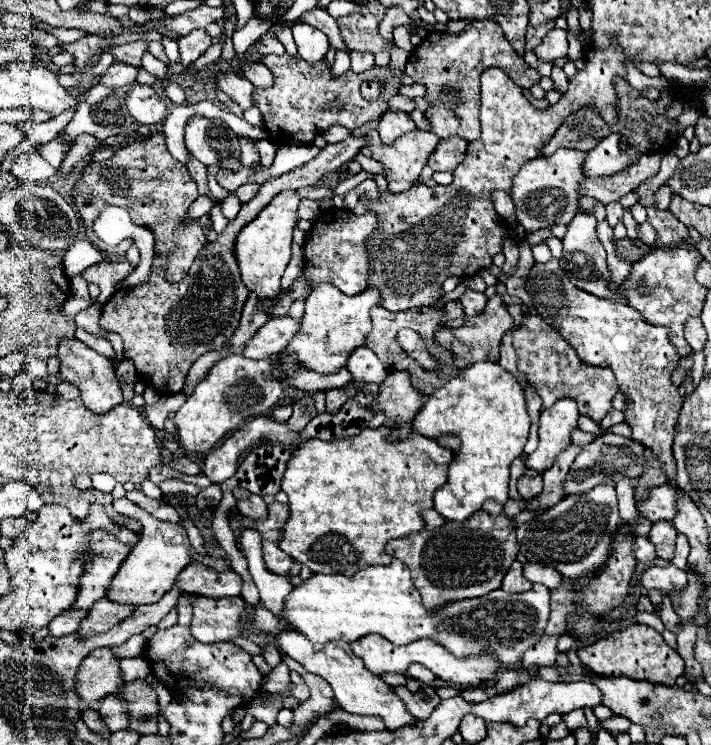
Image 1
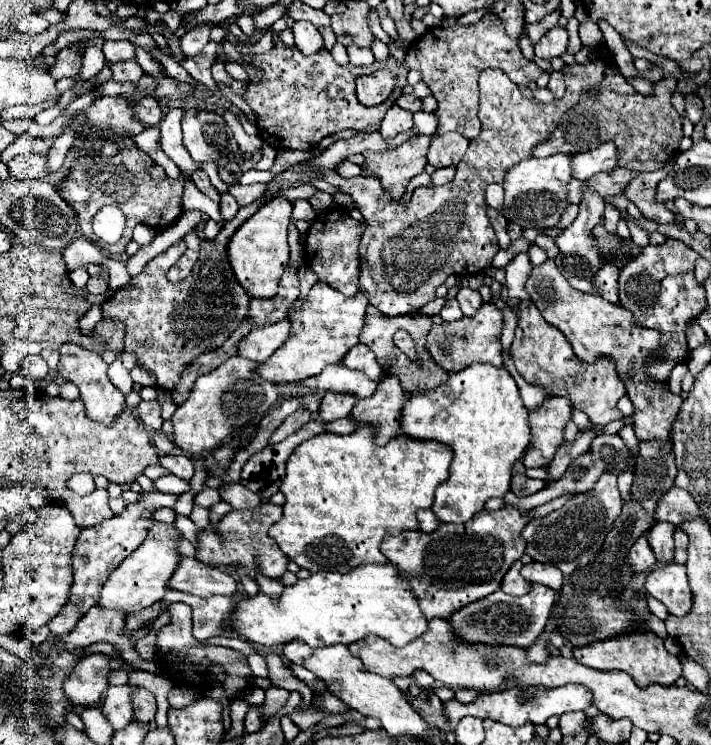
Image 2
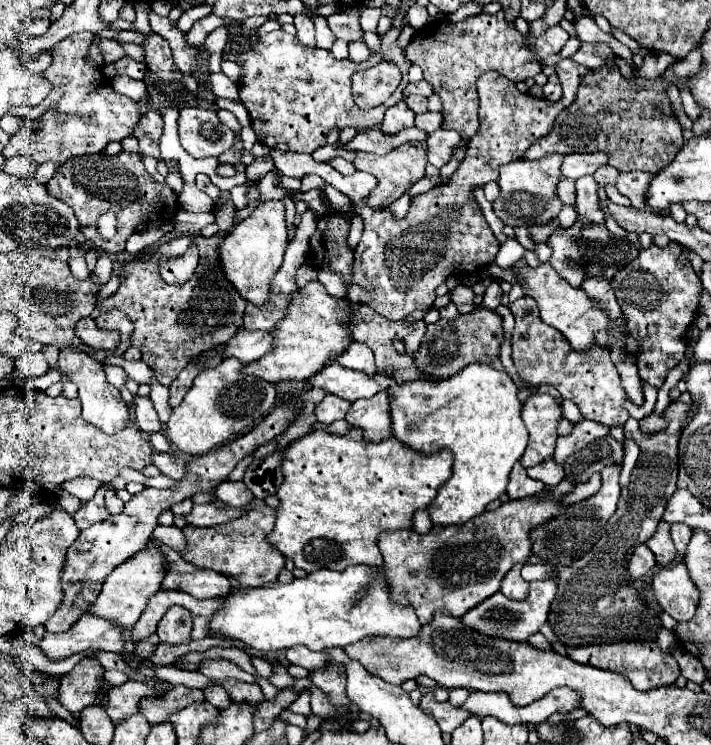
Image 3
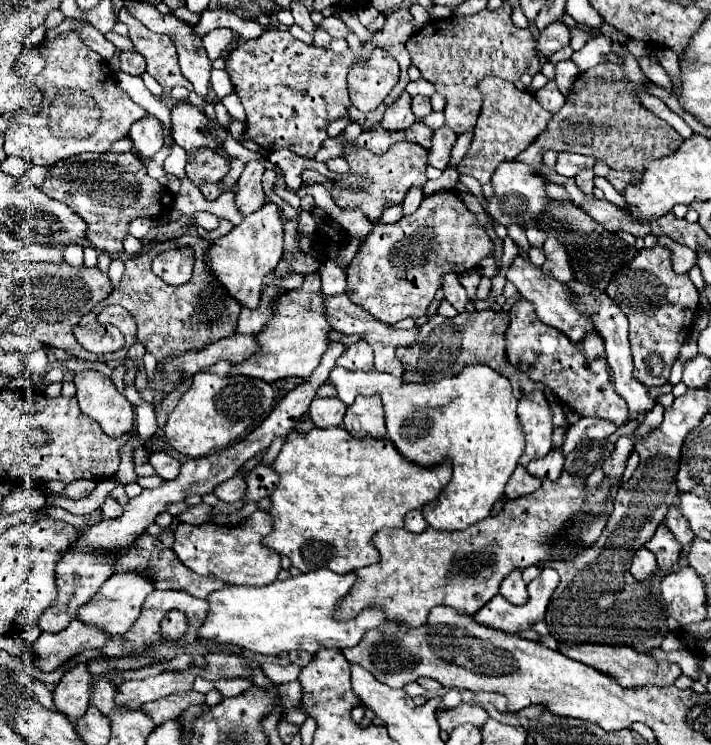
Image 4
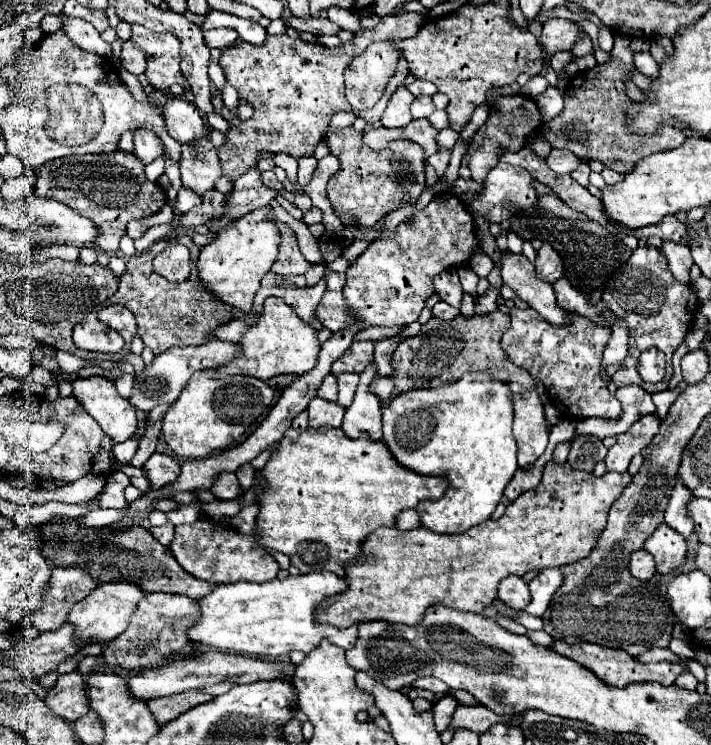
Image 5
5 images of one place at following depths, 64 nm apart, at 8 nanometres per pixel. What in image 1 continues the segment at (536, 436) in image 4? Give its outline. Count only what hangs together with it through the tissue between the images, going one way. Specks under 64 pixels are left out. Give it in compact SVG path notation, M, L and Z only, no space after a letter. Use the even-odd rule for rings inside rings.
M562 398L552 408L542 408L538 422L538 448L526 458L526 466L544 472L552 466L556 456L568 448L570 432L578 426L578 406L570 398Z

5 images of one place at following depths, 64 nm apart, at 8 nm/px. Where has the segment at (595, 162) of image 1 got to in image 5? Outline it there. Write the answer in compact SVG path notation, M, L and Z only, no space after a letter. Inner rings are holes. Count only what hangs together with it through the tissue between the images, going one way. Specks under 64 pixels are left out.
M552 148L552 152L546 158L546 164L550 170L558 172L558 174L570 174L572 170L576 170L580 166L580 158L568 150L560 150L560 148Z

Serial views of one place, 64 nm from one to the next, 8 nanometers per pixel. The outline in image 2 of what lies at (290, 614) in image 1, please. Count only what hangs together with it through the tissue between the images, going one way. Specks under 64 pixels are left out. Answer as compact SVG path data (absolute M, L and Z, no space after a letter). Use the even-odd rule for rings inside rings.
M364 564L356 566L346 574L340 572L316 572L304 580L298 580L294 586L286 586L278 600L264 596L258 592L256 596L240 598L236 604L236 612L232 614L232 628L240 638L260 644L264 648L284 646L294 640L302 640L312 648L324 648L332 644L352 644L356 640L366 638L368 634L386 638L394 646L404 646L428 630L428 622L418 608L418 602L410 590L406 578L402 578L392 564ZM534 582L532 590L524 596L508 596L502 590L472 602L468 606L464 606L462 610L458 610L454 616L450 616L448 620L452 622L456 634L462 640L468 642L484 642L490 646L520 646L520 648L528 648L530 644L534 644L534 640L540 636L540 632L544 630L548 618L550 618L550 608L556 600L556 592L544 584Z

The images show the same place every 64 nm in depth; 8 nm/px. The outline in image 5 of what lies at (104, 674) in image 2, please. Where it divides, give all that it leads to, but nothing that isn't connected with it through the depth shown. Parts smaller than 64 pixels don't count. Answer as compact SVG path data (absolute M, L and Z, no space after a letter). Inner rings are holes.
M78 672L62 674L56 686L46 696L46 706L52 714L60 716L62 720L74 722L88 714L88 700L86 700L86 686L84 676Z

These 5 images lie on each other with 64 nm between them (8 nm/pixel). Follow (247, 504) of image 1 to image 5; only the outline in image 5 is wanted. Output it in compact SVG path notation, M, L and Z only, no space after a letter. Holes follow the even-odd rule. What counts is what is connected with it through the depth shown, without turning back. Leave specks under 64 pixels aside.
M226 472L226 474L216 476L216 480L212 482L210 492L220 500L236 500L240 496L240 484L238 484L236 474Z

